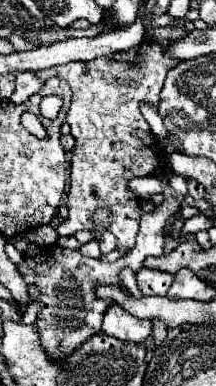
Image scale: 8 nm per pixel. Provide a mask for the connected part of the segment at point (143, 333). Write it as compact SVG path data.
M111 305L103 315L101 331L127 343L143 343L151 335L151 321L141 321L125 309Z

